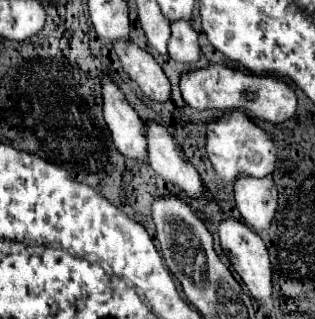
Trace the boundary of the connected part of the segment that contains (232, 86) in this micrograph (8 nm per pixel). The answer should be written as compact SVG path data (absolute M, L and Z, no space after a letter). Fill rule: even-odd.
M210 64L208 68L200 68L200 70L184 74L180 78L180 90L182 90L184 102L192 110L198 110L198 112L218 110L218 112L226 114L232 110L242 110L250 118L266 120L272 124L280 124L280 122L292 118L296 112L296 94L280 78L254 76L254 74L246 74L240 70L232 70L228 66L218 66L218 64ZM220 108L226 108L226 110L220 110Z

